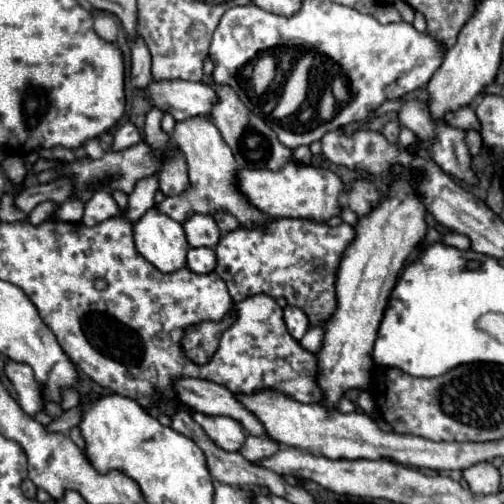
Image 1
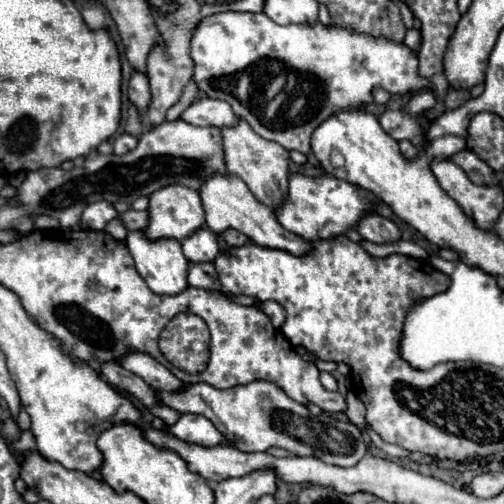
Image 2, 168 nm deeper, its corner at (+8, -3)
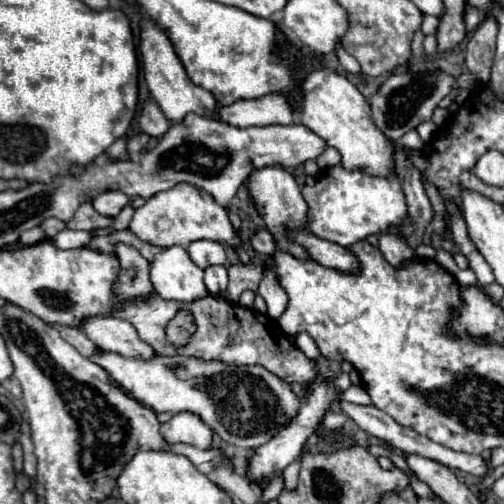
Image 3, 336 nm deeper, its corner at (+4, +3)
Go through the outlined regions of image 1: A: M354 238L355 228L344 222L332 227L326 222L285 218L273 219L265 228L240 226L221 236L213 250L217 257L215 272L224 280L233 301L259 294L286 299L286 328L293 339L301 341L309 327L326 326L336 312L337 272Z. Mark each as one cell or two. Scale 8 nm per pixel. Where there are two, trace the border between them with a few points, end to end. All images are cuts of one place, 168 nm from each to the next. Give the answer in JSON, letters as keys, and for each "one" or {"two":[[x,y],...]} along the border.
{"A":{"two":[[288,305],[297,306],[307,317],[310,326]]}}

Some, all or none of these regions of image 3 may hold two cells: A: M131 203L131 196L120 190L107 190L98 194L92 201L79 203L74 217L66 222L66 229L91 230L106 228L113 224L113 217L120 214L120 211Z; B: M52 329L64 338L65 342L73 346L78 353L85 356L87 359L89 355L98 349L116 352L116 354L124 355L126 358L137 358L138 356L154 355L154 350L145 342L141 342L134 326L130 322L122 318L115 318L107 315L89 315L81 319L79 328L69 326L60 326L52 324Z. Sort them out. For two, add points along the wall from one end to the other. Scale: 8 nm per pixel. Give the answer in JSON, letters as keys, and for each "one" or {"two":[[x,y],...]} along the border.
{"A":{"two":[[91,201],[97,213],[112,217]]},"B":{"two":[[78,329],[88,338],[98,348]]}}

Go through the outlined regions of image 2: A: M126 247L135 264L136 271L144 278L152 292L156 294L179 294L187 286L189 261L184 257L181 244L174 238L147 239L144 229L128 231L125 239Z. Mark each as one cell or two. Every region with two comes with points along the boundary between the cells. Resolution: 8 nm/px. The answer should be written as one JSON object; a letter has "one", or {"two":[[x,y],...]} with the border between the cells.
{"A":"one"}

